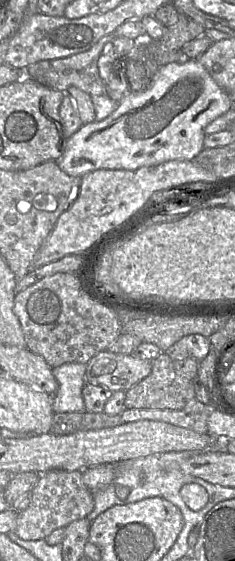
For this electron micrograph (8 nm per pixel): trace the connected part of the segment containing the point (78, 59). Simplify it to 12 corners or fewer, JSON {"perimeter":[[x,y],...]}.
{"perimeter":[[112,33],[85,52],[31,64],[25,76],[91,96],[106,85],[98,60]]}

